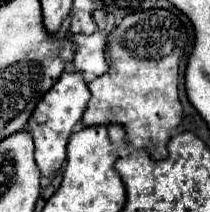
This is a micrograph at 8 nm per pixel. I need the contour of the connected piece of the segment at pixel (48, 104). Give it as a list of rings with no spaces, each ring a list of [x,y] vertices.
[[[62,73],[56,85],[42,97],[42,101],[36,105],[30,121],[28,121],[28,131],[32,133],[32,139],[36,143],[36,165],[42,173],[42,177],[50,177],[52,173],[58,173],[60,165],[66,161],[66,145],[76,129],[76,125],[82,119],[82,113],[86,109],[86,103],[90,99],[90,91],[86,81],[82,79],[80,73]]]

